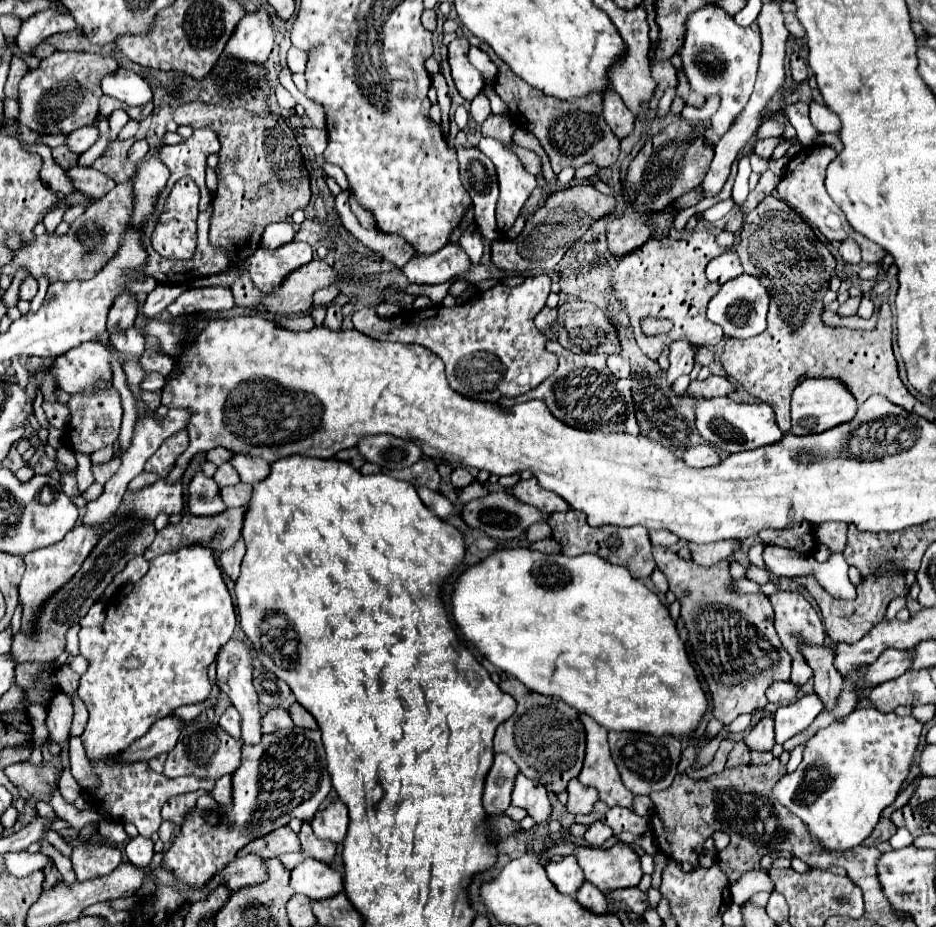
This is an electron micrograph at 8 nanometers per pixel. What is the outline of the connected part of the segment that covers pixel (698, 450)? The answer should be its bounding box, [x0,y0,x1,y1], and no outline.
[682,443,720,469]

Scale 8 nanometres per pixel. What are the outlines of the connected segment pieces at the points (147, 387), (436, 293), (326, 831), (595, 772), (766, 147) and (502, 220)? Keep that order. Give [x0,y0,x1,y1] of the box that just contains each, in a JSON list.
[[140,373,164,391],[404,283,450,303],[312,801,348,843],[580,715,634,811],[754,137,780,159],[476,137,536,233]]

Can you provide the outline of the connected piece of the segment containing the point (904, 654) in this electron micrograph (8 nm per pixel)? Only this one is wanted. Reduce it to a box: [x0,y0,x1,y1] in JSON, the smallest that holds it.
[862,649,912,685]

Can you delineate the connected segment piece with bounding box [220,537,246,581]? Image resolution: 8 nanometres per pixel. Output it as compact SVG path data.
M242 537L234 543L234 547L226 549L222 555L220 555L220 567L236 581L238 575L240 575L240 563L242 563L242 557L246 553L246 547L244 547L244 541Z

